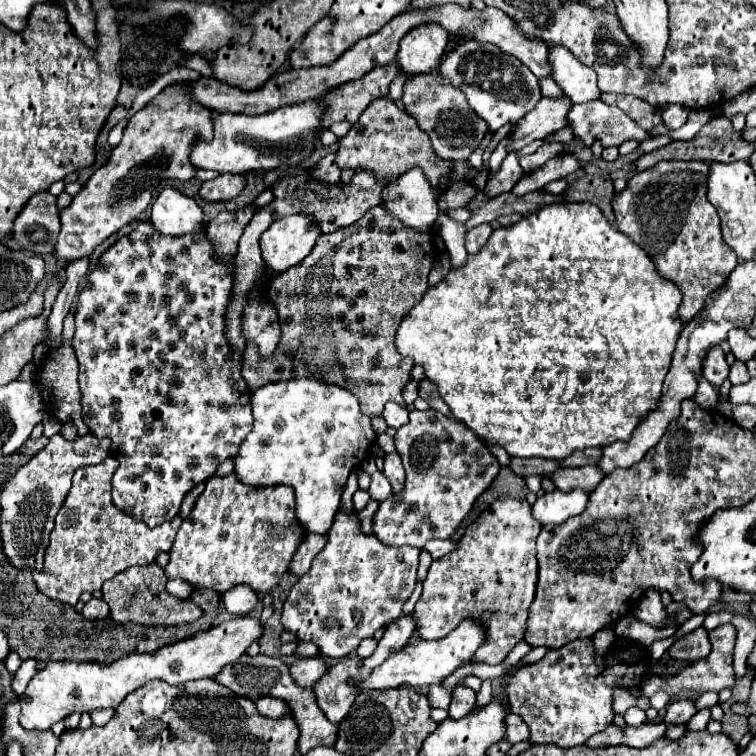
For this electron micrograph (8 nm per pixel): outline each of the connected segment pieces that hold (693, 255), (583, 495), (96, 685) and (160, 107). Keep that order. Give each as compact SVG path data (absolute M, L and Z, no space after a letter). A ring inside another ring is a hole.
M658 162L634 174L626 190L612 200L618 230L648 252L662 278L682 286L682 324L688 324L702 310L706 296L726 282L738 258L724 242L718 212L706 198L708 172L710 162ZM680 278L690 280L690 286ZM714 278L718 278L718 282L714 282Z
M576 488L572 492L550 492L542 494L532 506L532 514L536 514L536 520L540 524L564 524L568 518L578 516L588 502L588 492Z
M240 616L220 626L200 632L184 642L162 646L152 654L128 654L112 664L102 662L48 662L30 682L26 692L20 696L22 716L20 724L26 730L48 730L54 722L64 720L72 712L94 712L104 708L116 708L126 694L144 686L148 680L164 680L170 686L180 686L188 680L214 678L222 666L236 662L246 648L256 642L262 634L262 626L256 618Z
M170 86L164 90L164 94L158 94L148 106L138 110L124 128L122 142L112 148L108 154L108 160L88 178L84 188L72 198L70 206L60 210L60 234L54 248L54 256L58 260L78 260L88 258L98 244L102 244L108 236L136 220L150 204L154 188L164 180L190 180L196 172L196 166L190 162L190 150L192 150L192 138L212 138L212 110L200 106L198 102L192 102L182 90L176 86Z

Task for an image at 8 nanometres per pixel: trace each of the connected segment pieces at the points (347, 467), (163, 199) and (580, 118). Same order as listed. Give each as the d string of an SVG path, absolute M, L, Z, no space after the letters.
M298 378L290 382L272 382L252 392L254 428L246 436L240 452L234 458L234 472L240 482L250 486L278 486L288 484L296 490L296 518L308 532L326 534L332 526L332 518L340 506L340 496L346 488L346 480L368 456L372 442L376 440L370 428L370 418L360 412L358 400L352 392L340 386L328 386L312 378Z
M164 188L152 204L150 220L160 234L186 236L200 232L204 226L204 212L194 198L184 196L176 188Z
M600 98L574 104L572 112L568 114L568 124L588 146L592 146L594 140L600 140L604 146L620 146L624 140L644 142L650 138L650 134L620 108L608 106Z

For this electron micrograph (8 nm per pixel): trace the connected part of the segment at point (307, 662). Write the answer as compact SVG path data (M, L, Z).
M298 658L290 664L290 674L298 686L304 690L314 690L314 684L328 672L328 664L324 658Z

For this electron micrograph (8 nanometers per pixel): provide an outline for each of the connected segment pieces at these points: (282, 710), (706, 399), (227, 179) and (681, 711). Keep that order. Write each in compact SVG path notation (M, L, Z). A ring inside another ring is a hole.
M264 696L256 700L256 710L262 716L270 716L270 718L280 718L282 714L286 714L286 702L280 698L272 698L272 696Z
M704 376L698 378L698 390L694 394L694 402L706 410L716 410L718 388L712 386L712 382L708 382Z
M220 174L218 178L202 184L200 196L212 202L230 200L230 198L236 198L244 186L246 186L246 176L240 178L240 174Z
M690 696L688 700L678 700L678 702L672 702L668 704L668 712L664 716L664 724L668 726L678 726L678 724L684 724L688 722L696 710L694 710L694 700L696 696Z

